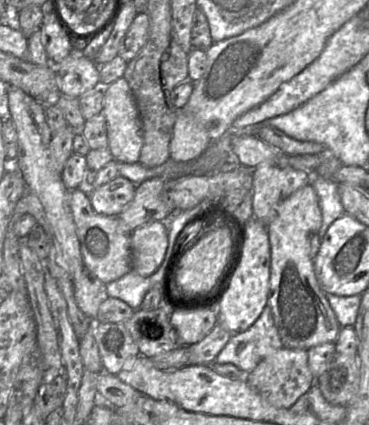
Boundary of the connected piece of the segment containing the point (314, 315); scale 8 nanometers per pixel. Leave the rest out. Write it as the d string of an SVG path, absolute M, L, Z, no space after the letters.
M311 183L301 187L270 210L267 226L271 265L268 303L284 347L304 349L336 341L340 325L323 291L310 256L311 237L322 224L319 198Z

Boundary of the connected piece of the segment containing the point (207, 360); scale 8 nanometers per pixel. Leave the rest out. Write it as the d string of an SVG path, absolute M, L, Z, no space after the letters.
M219 322L199 342L186 345L189 349L189 364L211 364L223 347L227 344L231 333Z

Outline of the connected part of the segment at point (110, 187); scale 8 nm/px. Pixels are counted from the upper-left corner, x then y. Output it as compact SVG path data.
M117 176L110 182L94 188L90 202L97 213L118 216L132 201L134 195L134 183L123 176Z

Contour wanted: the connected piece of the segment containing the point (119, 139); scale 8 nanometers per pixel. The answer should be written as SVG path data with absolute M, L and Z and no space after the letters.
M124 77L103 89L108 149L119 163L139 162L143 135L134 95Z

